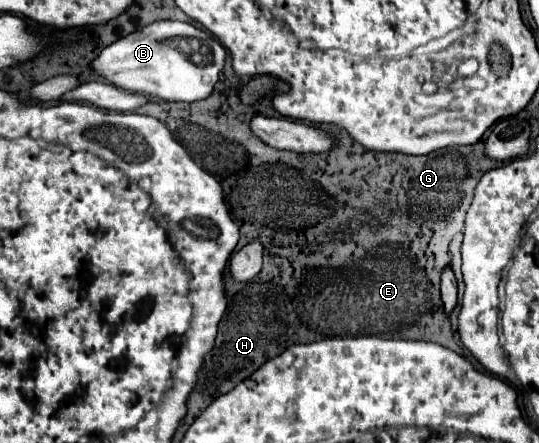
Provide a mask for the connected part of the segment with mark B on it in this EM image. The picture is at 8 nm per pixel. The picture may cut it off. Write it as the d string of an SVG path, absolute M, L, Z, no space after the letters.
M161 20L103 48L91 62L91 70L127 92L139 92L167 102L195 102L203 100L213 90L219 72L223 70L225 56L227 52L221 42L207 30L187 22Z

